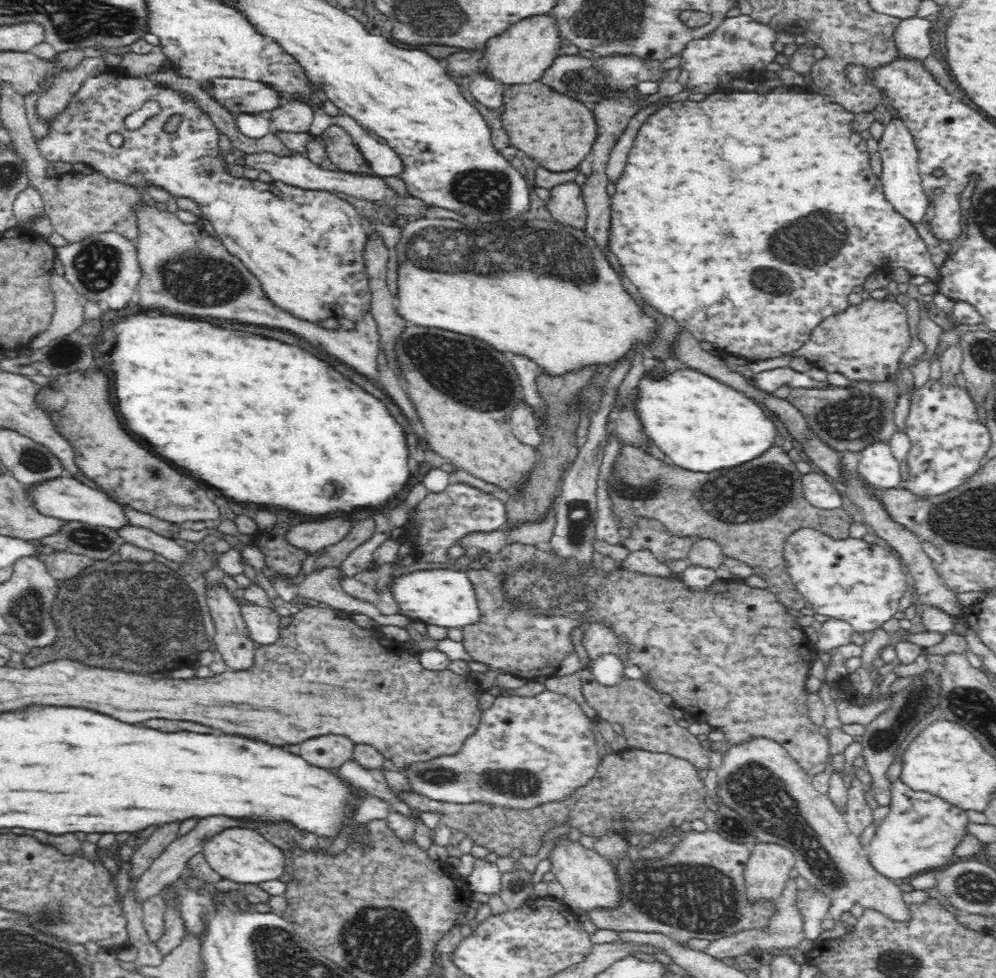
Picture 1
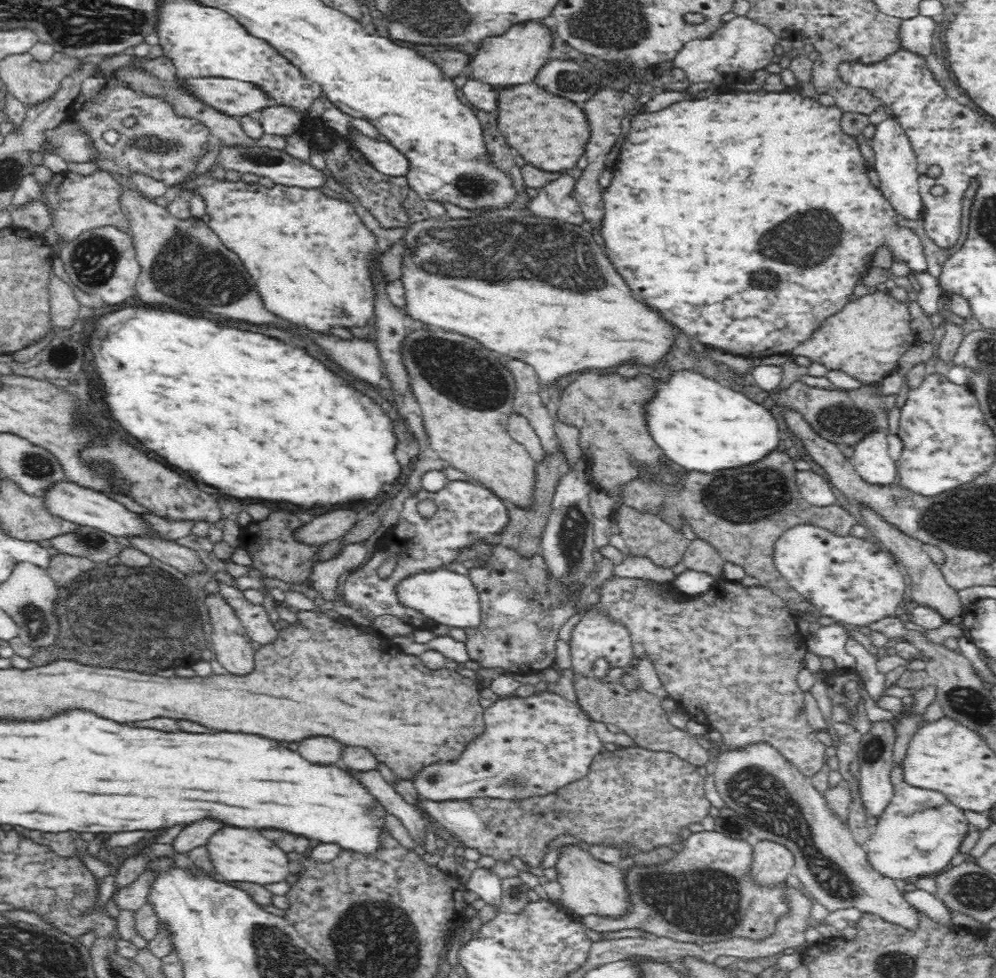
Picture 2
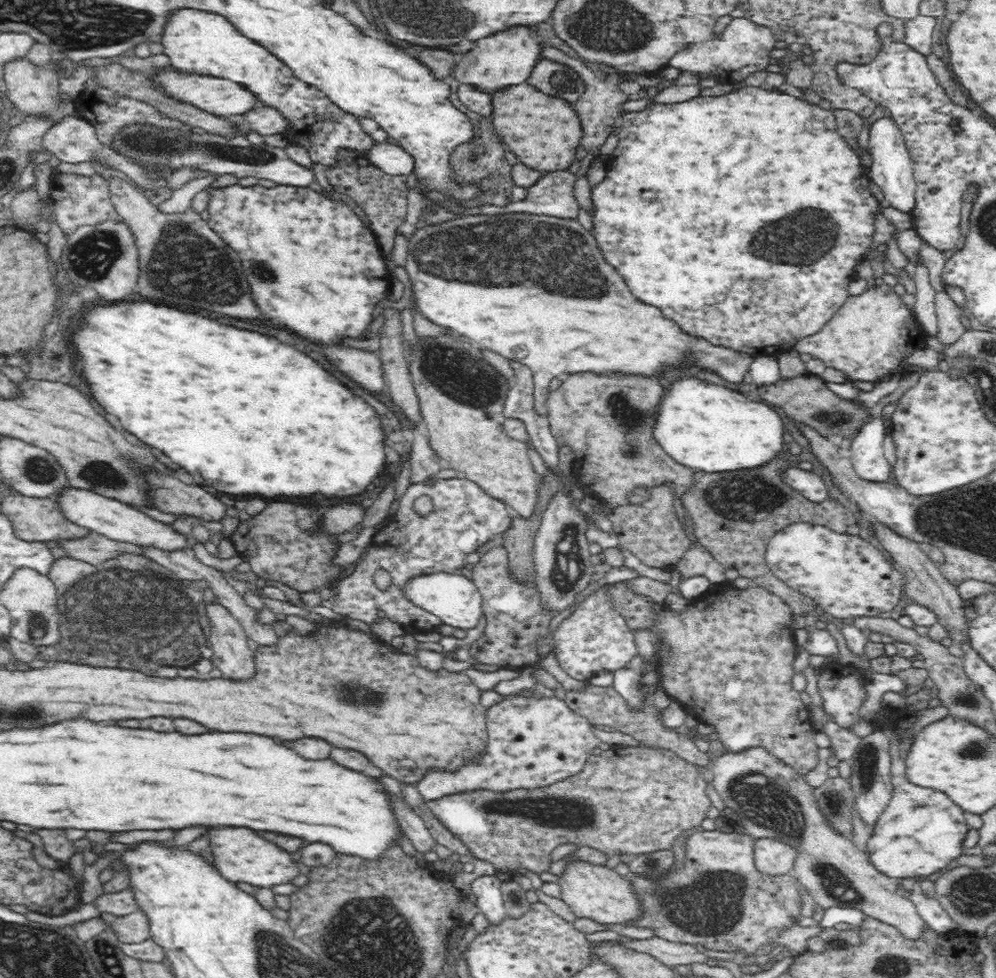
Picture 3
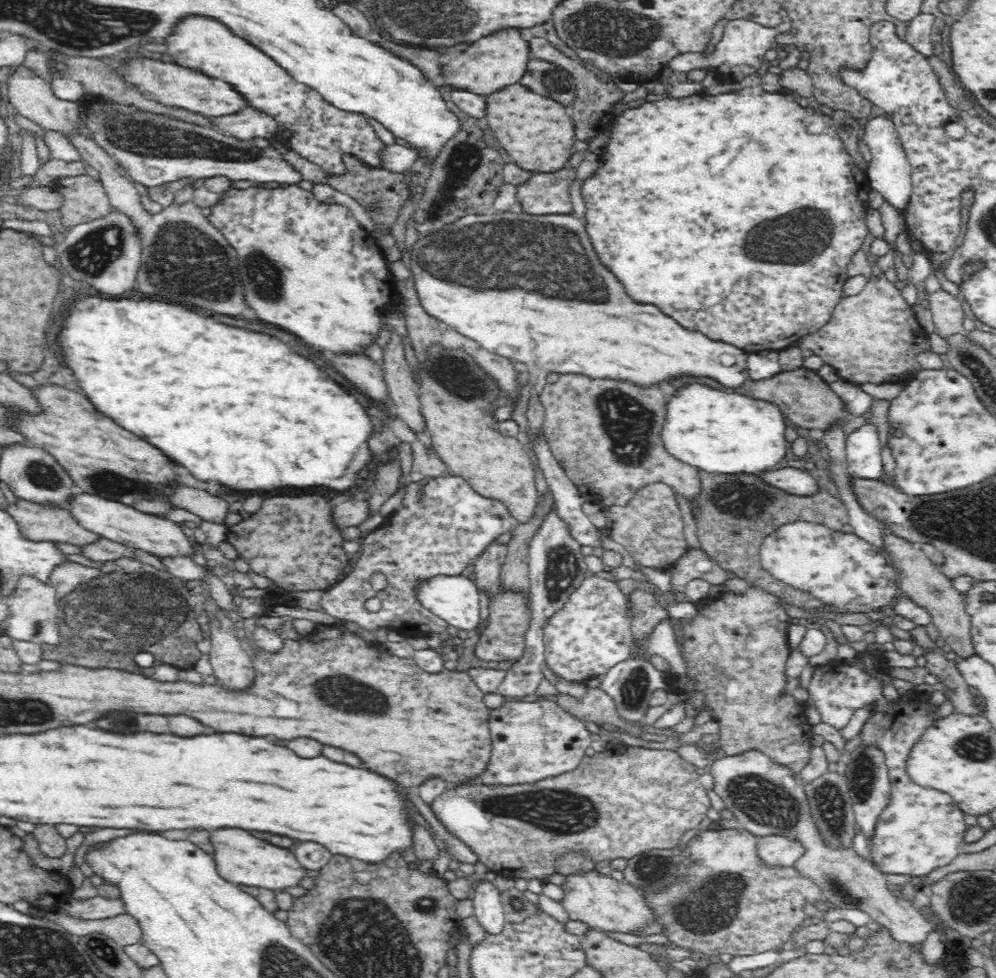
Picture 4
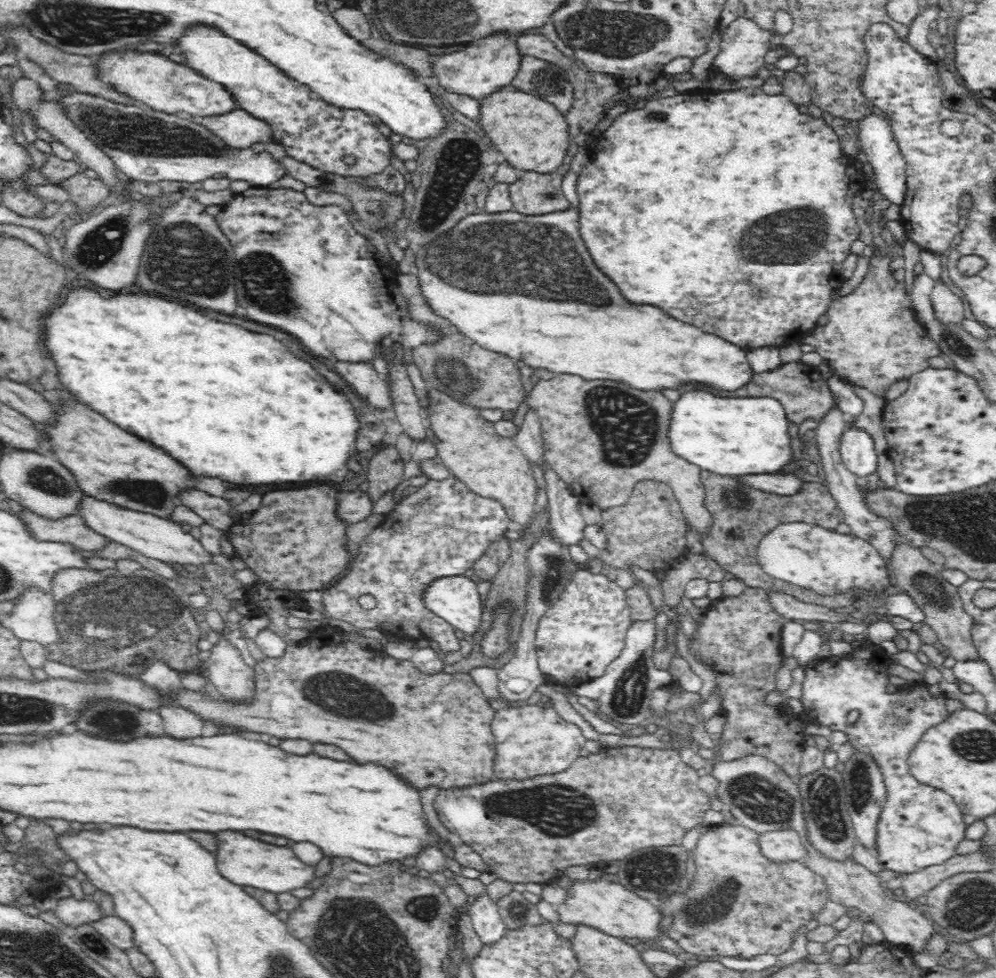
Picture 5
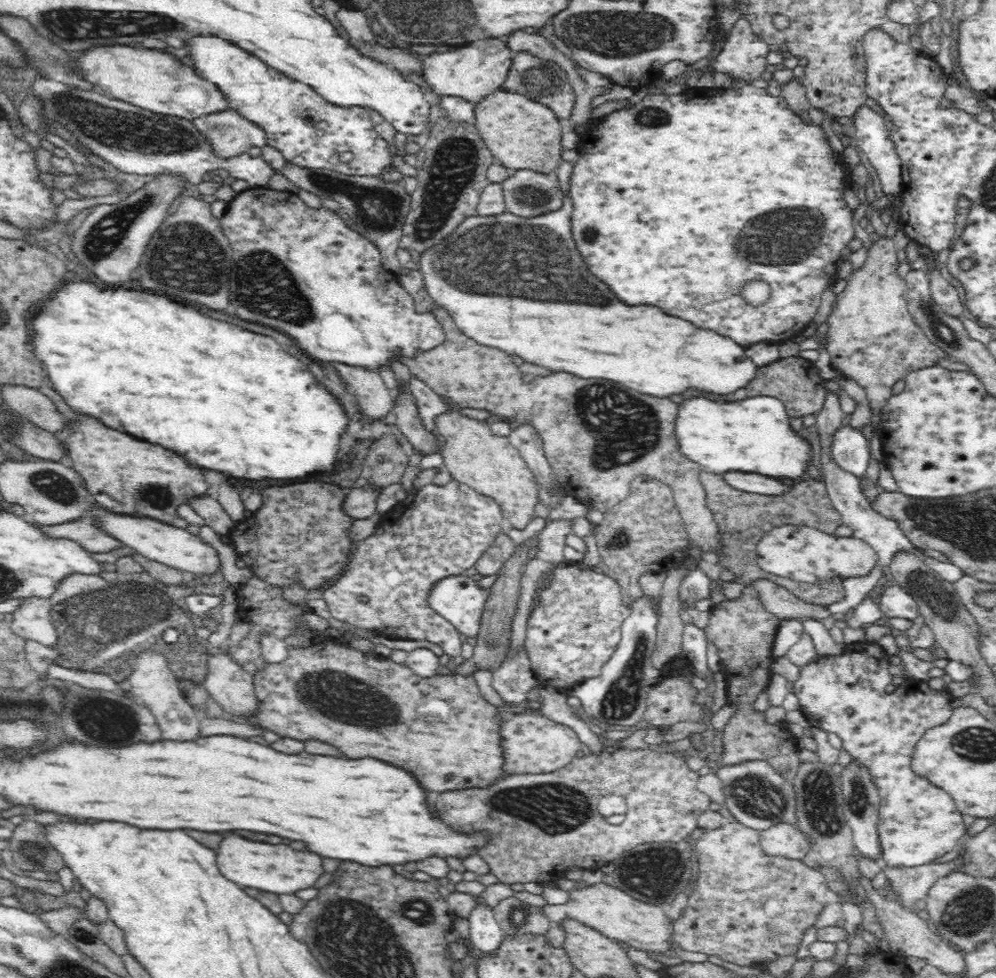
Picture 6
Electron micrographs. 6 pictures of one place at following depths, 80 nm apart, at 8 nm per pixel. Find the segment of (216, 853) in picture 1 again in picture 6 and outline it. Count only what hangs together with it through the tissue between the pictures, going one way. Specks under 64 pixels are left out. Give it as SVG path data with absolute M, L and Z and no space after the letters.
M228 836L218 848L220 872L246 888L258 888L272 894L294 894L296 890L312 888L314 882L324 874L322 856L308 850L294 850L286 844L260 844L240 836Z

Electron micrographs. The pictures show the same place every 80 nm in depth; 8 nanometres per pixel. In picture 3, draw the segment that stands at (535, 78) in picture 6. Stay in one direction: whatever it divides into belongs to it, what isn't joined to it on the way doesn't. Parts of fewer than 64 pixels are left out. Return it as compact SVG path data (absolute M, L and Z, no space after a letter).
M538 59L532 67L526 84L534 86L536 90L548 96L556 96L566 102L576 102L578 96L582 94L582 84L576 76L577 74L566 66L551 60Z

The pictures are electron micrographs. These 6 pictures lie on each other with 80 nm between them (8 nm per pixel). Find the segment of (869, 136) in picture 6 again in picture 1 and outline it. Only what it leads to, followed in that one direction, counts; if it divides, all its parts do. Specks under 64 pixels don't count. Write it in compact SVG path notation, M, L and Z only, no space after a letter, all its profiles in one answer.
M892 119L888 124L884 124L876 152L878 152L880 164L882 164L882 174L879 178L888 202L892 204L896 212L911 223L924 220L930 203L922 192L922 180L920 172L918 172L918 149L915 148L914 139L906 125L900 119Z

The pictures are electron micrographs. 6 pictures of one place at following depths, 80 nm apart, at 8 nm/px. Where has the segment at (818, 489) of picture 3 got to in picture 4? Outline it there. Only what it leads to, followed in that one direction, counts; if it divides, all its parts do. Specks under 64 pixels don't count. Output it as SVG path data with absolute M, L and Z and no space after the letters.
M794 467L782 468L776 472L764 472L760 474L759 480L772 488L796 496L806 496L818 490L818 484L812 475Z

